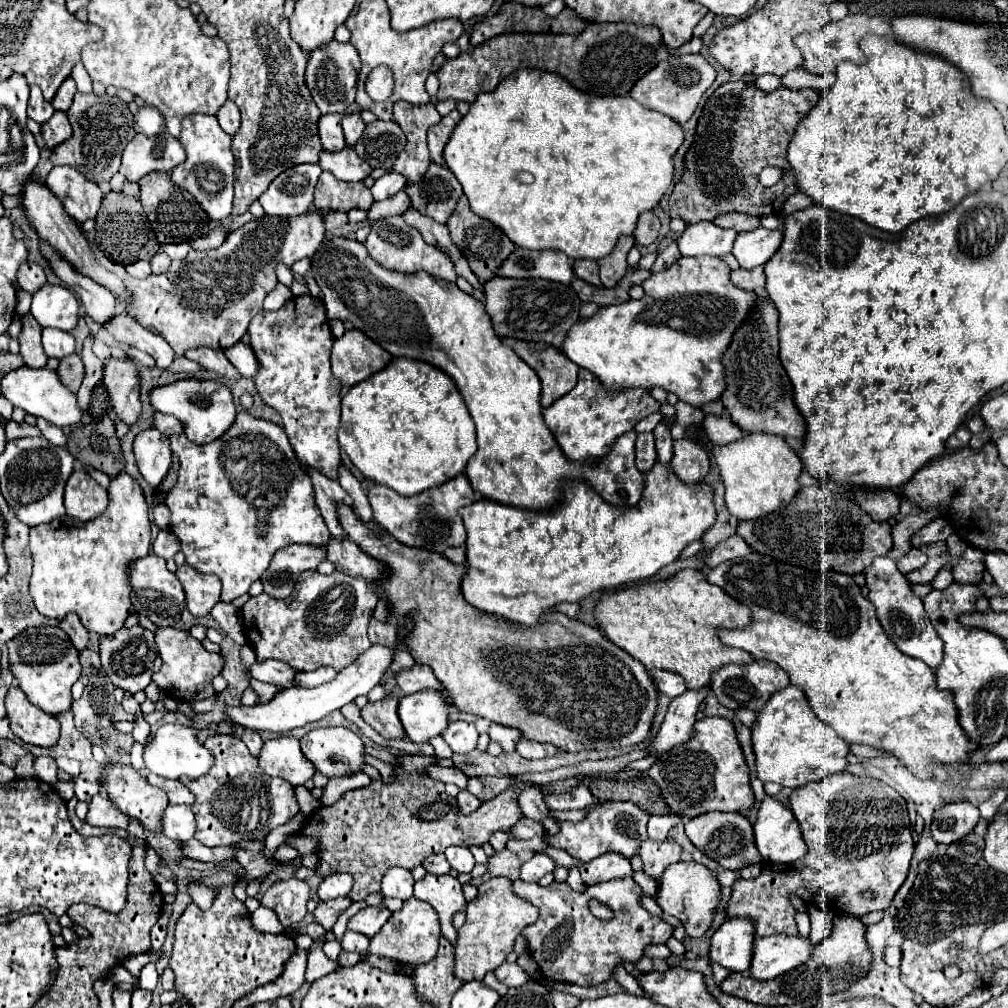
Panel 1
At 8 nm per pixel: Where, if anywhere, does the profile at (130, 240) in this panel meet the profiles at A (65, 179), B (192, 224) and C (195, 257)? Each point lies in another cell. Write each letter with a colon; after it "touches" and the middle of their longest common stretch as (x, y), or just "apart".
A: touches (100, 205)
B: touches (149, 222)
C: touches (102, 252)

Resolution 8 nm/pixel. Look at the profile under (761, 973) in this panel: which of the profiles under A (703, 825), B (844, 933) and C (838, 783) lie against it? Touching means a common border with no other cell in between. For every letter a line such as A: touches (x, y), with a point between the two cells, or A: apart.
A: apart
B: touches (784, 973)
C: touches (777, 934)

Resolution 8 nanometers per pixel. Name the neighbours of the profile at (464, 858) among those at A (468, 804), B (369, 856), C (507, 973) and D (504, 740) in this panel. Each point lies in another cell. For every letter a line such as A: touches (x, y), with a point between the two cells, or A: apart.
A: apart
B: touches (455, 845)
C: apart
D: apart

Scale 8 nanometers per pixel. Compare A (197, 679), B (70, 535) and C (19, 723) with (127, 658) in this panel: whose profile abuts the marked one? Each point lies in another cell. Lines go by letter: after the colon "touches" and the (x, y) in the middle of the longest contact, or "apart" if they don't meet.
A: touches (159, 655)
B: touches (113, 632)
C: apart

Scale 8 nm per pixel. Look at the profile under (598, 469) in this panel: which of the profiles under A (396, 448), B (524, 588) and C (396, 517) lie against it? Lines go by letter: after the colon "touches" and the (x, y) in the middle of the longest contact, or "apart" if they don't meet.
A: touches (460, 394)
B: touches (563, 497)
C: touches (470, 483)

